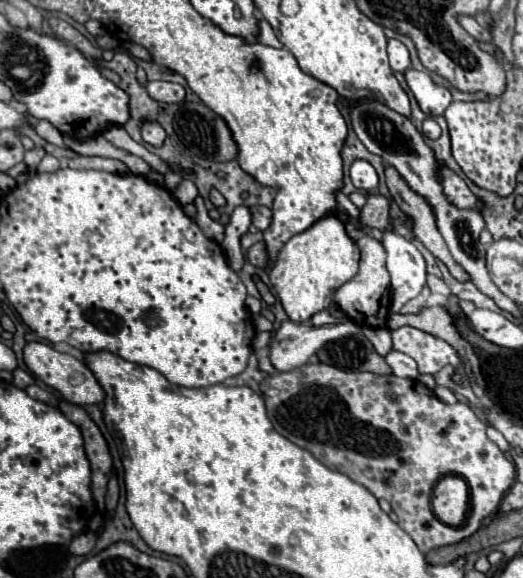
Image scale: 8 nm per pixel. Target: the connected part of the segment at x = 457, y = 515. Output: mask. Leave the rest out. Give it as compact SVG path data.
M445 476L433 492L433 512L447 526L461 526L469 512L469 488L459 476Z

